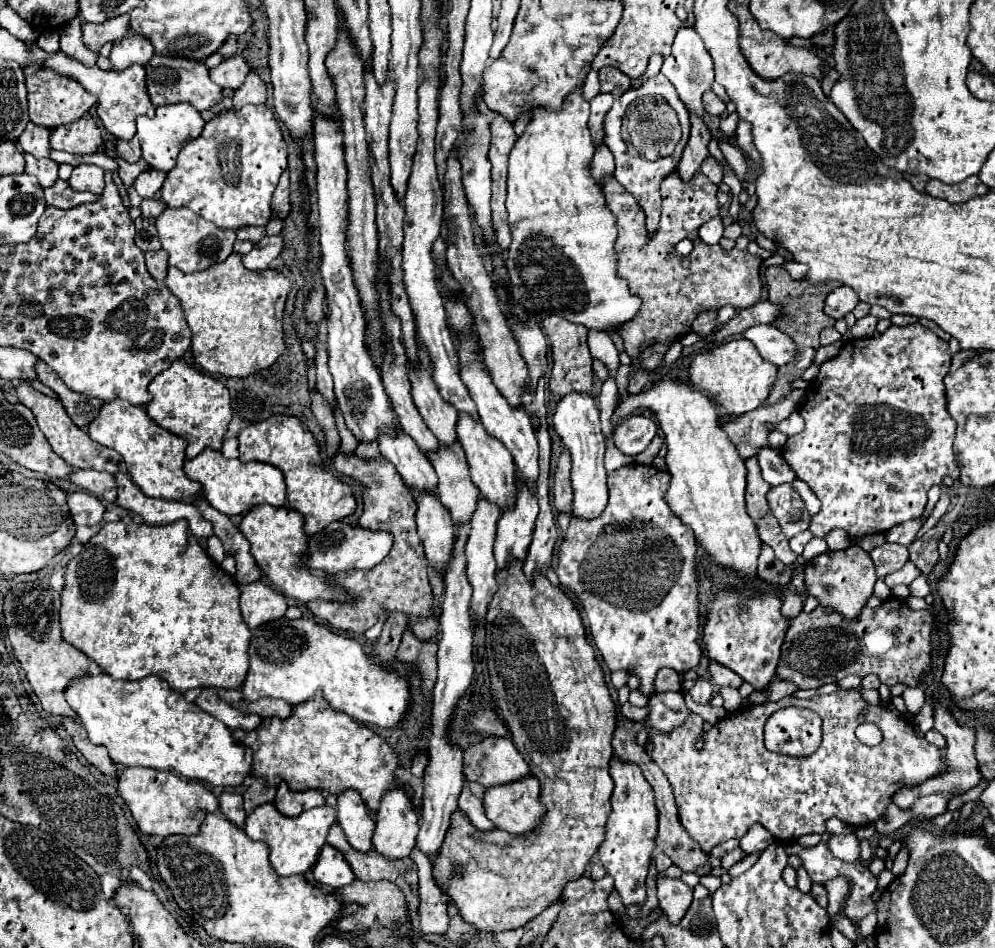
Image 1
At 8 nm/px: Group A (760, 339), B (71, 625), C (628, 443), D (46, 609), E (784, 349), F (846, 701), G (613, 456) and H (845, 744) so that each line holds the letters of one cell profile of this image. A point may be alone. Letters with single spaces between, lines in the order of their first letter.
A E
B
C
D
F H
G

